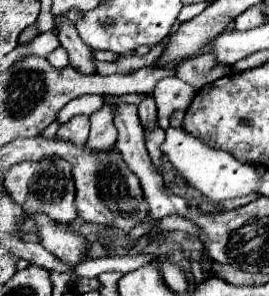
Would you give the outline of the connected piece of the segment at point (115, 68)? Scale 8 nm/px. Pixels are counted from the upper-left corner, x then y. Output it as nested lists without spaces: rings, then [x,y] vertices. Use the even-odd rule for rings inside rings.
[[[162,43],[154,45],[154,47],[150,49],[150,53],[144,55],[144,57],[138,57],[138,55],[130,53],[130,55],[126,55],[126,57],[118,57],[118,59],[112,61],[112,63],[104,63],[104,61],[96,61],[96,59],[94,59],[94,65],[96,65],[98,73],[130,75],[130,73],[134,73],[134,71],[138,71],[138,69],[142,69],[142,67],[150,67],[152,63],[156,63],[156,59],[160,57],[160,53],[162,53]]]

